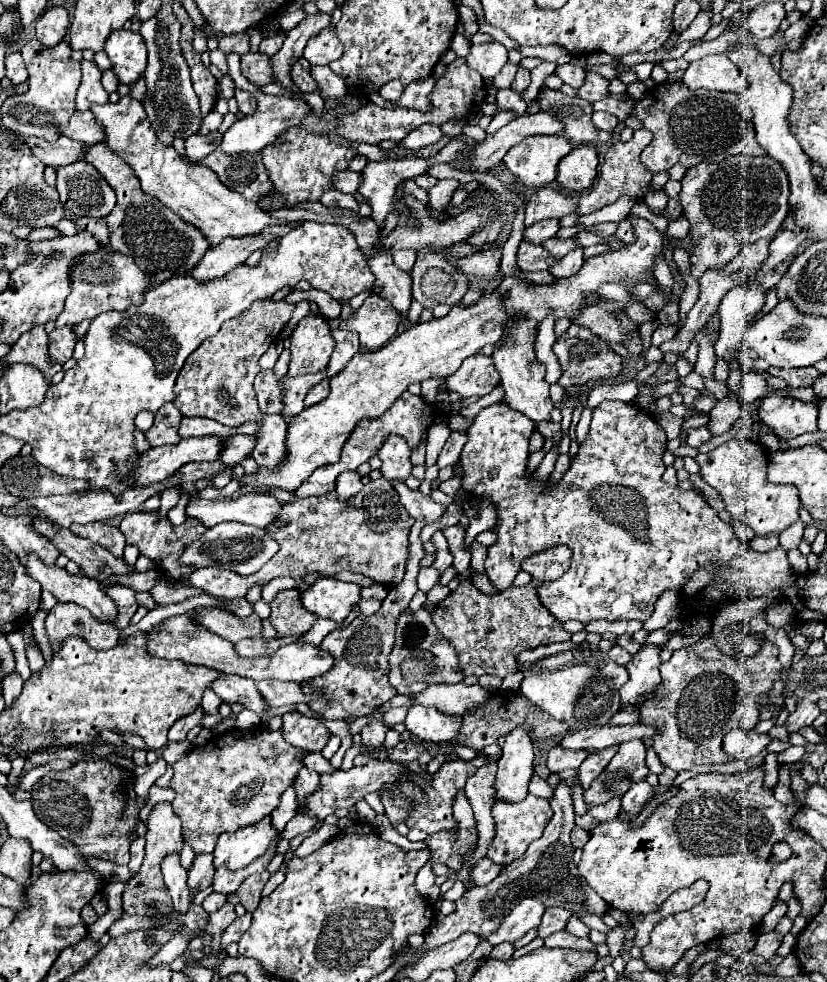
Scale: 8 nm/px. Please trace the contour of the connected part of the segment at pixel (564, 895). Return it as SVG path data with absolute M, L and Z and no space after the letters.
M566 780L554 790L554 798L550 800L554 816L546 824L544 834L528 846L528 852L524 852L524 856L520 856L510 866L506 866L494 882L466 890L462 894L462 898L456 902L454 914L450 914L450 916L436 914L436 922L430 924L430 928L424 932L424 946L420 950L406 946L406 948L402 948L402 952L394 954L394 960L400 962L402 966L416 964L426 952L430 952L446 942L456 940L464 932L474 932L482 938L488 938L494 930L500 928L506 912L510 912L510 908L514 908L514 904L518 904L518 900L522 900L526 896L538 896L538 900L542 900L542 904L546 908L552 908L552 906L568 908L568 912L572 912L572 914L576 914L576 912L604 914L608 910L608 904L586 884L586 880L582 880L582 876L572 860L574 848L570 842L570 830L574 828L574 806L572 806L572 798L570 798L570 786L578 786L578 780Z

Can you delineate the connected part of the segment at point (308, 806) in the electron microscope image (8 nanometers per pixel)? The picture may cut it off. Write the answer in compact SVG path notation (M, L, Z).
M382 760L382 762L370 762L366 766L354 766L348 772L336 770L332 774L322 774L320 776L320 788L314 794L298 800L296 814L304 814L304 816L310 816L310 818L324 820L336 808L352 808L368 792L378 792L380 788L384 788L388 784L394 784L402 776L402 772L406 772L406 768L402 764L394 764L390 760Z

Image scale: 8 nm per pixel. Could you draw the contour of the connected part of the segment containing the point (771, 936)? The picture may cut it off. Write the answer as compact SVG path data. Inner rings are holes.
M776 930L774 932L768 932L768 934L760 934L760 940L758 940L756 948L754 948L754 954L760 954L766 960L770 960L776 954L776 950L780 948L782 940L784 940L784 936L778 934Z

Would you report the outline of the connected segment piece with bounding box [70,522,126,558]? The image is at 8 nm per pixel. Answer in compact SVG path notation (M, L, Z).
M94 522L94 524L86 524L86 526L74 524L70 530L76 532L78 536L82 536L82 538L88 538L88 540L108 548L116 558L122 558L126 542L124 542L124 536L118 528L104 524L104 522Z

